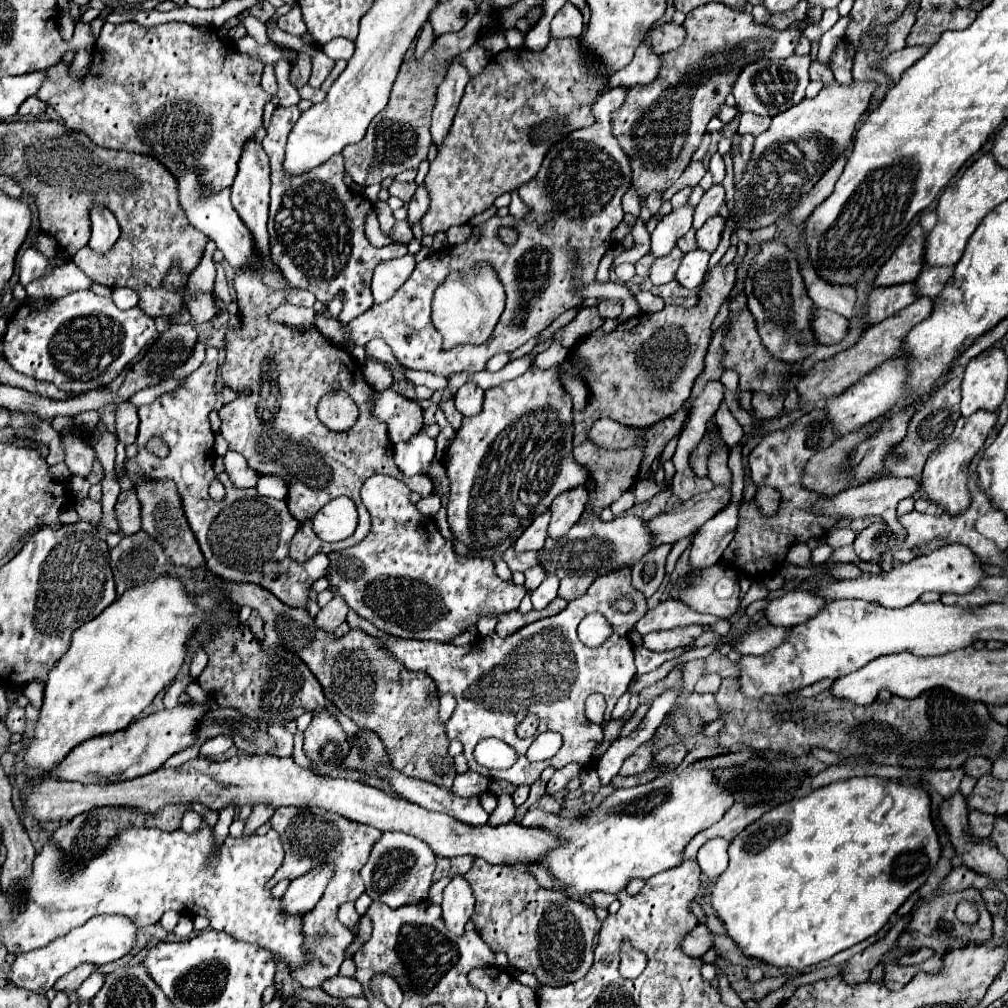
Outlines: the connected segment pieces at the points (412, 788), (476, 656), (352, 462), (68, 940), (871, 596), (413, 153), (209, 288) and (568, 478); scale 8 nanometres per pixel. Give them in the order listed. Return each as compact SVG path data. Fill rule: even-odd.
M392 765L380 767L380 773L382 773L382 777L386 777L390 781L392 789L400 797L404 797L428 811L446 813L446 815L450 815L462 823L474 825L474 827L488 823L488 813L480 807L478 797L458 797L450 789L444 789L440 785L406 777L400 771L396 771Z
M616 571L616 575L604 575L604 579L596 579L590 589L580 599L570 601L562 613L530 623L508 639L500 639L498 635L494 635L492 639L480 637L476 643L464 647L456 647L450 643L446 645L440 641L400 639L394 635L382 635L374 639L378 641L380 649L384 649L408 671L428 673L436 683L439 696L446 691L454 693L458 705L446 723L446 733L450 739L456 739L464 745L464 757L470 769L490 779L506 779L518 787L532 785L548 765L554 765L556 769L568 763L578 763L582 767L594 765L594 751L604 741L604 725L596 725L586 719L584 703L588 695L602 693L606 697L604 723L612 719L610 715L616 701L628 691L628 685L636 675L632 643L630 639L626 639L626 635L628 629L632 629L646 611L646 599L630 585L630 573ZM622 597L632 599L634 609L630 613L622 613L612 605L612 601ZM588 613L602 613L612 625L612 635L594 649L586 647L576 633L578 623ZM528 713L534 713L540 719L536 731L538 735L542 731L556 731L564 737L560 751L552 759L538 763L526 759L526 751L534 737L518 739L516 725ZM488 737L498 737L516 749L518 761L514 763L514 767L496 771L486 769L474 761L472 751L476 743Z
M254 139L244 147L238 175L232 183L232 205L238 211L240 219L248 227L258 251L258 263L236 271L232 281L238 303L238 327L228 327L224 339L224 363L220 375L232 391L250 391L240 393L232 403L224 405L218 411L222 421L220 433L228 441L232 451L244 455L248 465L258 475L278 475L288 485L288 509L292 517L300 523L298 533L290 543L290 557L296 563L306 563L316 553L332 553L360 543L370 533L370 517L360 501L362 483L376 475L390 475L404 481L410 491L432 495L432 479L428 475L404 477L400 475L392 459L392 443L384 423L374 417L372 403L376 391L366 383L362 375L362 365L354 359L344 347L334 345L324 337L316 327L296 329L278 321L272 321L270 315L286 301L286 291L268 287L262 277L264 273L276 271L276 265L270 257L268 245L268 197L270 191L270 167L268 155L262 145ZM332 389L346 391L354 403L360 407L360 417L350 431L332 433L316 417L316 403L322 395ZM346 495L356 503L358 509L358 527L352 537L340 543L324 543L312 531L312 517L334 497Z
M98 915L88 919L88 923L72 929L68 935L48 943L46 947L40 947L36 951L30 951L28 955L16 957L10 969L10 983L20 985L24 989L30 989L34 993L46 993L60 975L72 971L80 963L98 963L106 965L112 961L118 961L130 949L136 941L136 923L124 915Z
M946 545L942 549L930 551L926 555L920 555L912 559L910 563L896 565L890 573L880 573L878 577L864 573L860 579L848 579L848 581L836 581L822 589L816 589L826 601L832 599L864 599L864 601L878 601L884 607L908 607L914 601L920 599L922 593L936 591L936 593L954 593L954 595L966 595L972 589L980 587L980 583L986 579L986 571L982 561L964 545Z
M476 13L470 19L470 23L464 25L464 29L456 33L446 33L440 39L436 39L436 43L426 51L422 61L410 59L402 63L386 109L372 119L366 131L366 137L360 143L344 147L344 153L342 153L344 165L354 183L368 187L374 183L382 183L386 177L396 177L402 171L418 169L418 165L426 159L428 149L432 145L432 137L428 131L430 115L436 103L436 89L444 77L446 65L454 55L468 49L476 41L476 37L482 33L486 23L488 19Z
M208 240L206 244L203 258L198 267L190 274L187 291L189 294L198 292L212 292L214 288L214 280L216 277L216 267L213 261L213 254L217 249L216 244L212 240Z
M574 359L546 371L526 371L518 379L488 389L482 413L476 417L464 417L462 427L456 431L456 437L446 451L446 469L450 477L448 525L454 539L470 549L470 557L502 557L532 519L550 507L558 493L586 483L588 475L584 475L584 469L578 463L572 463L572 399L562 389L558 377L558 369L574 371L574 375L578 375L580 367L582 365Z

